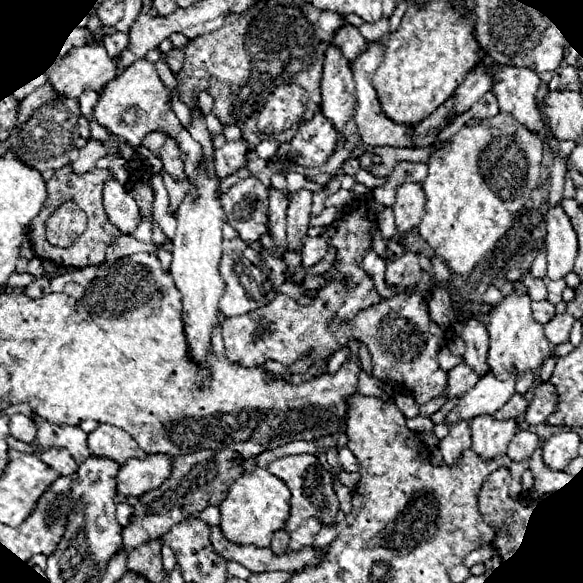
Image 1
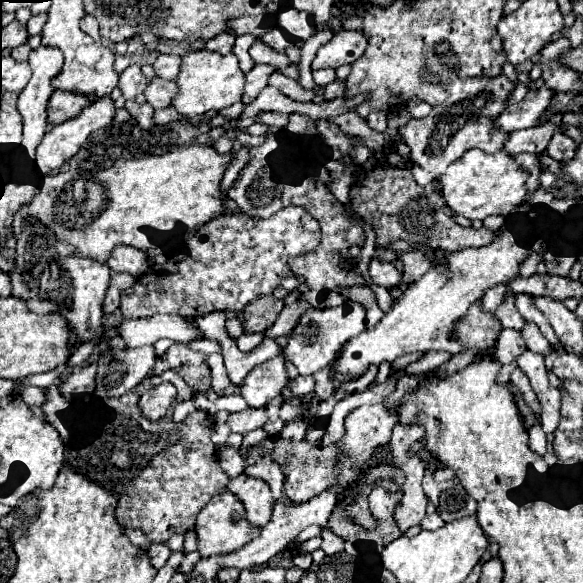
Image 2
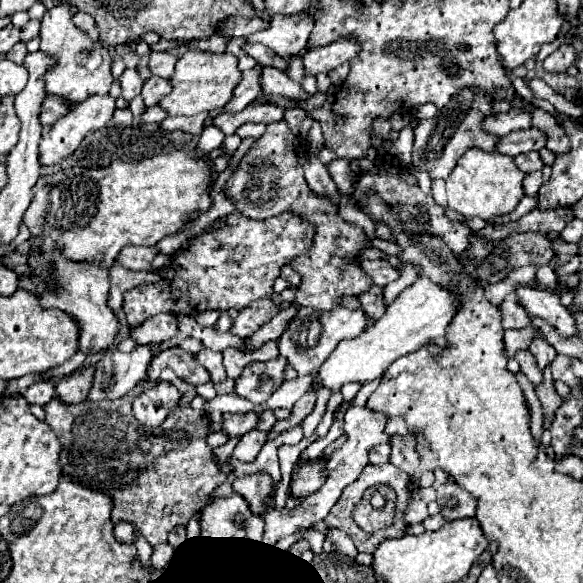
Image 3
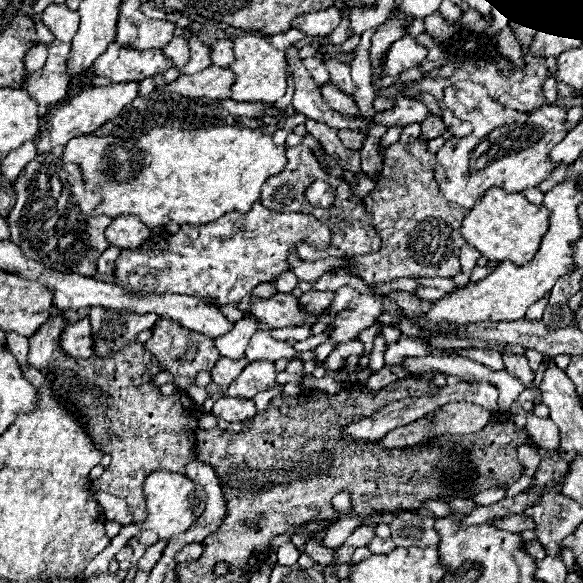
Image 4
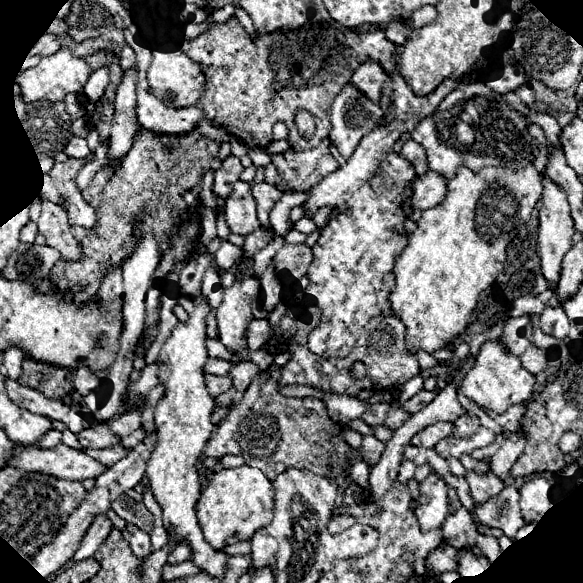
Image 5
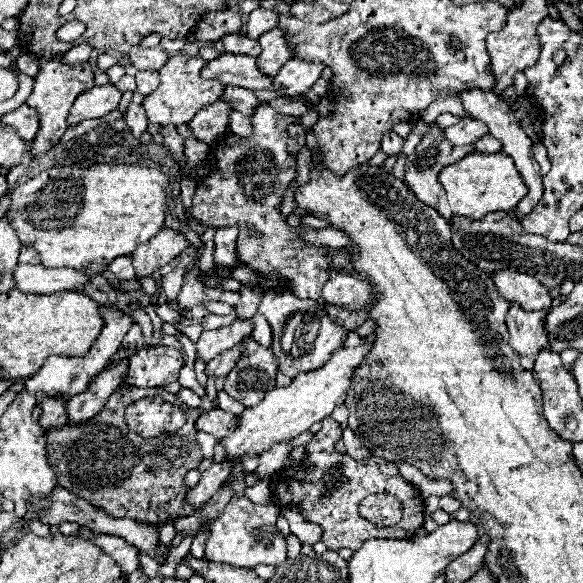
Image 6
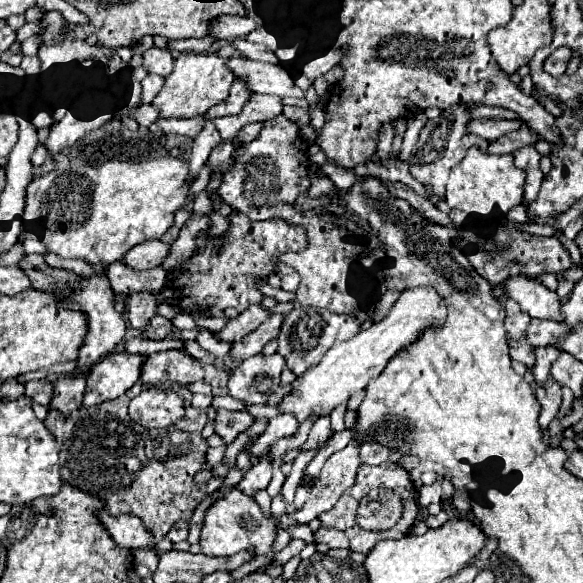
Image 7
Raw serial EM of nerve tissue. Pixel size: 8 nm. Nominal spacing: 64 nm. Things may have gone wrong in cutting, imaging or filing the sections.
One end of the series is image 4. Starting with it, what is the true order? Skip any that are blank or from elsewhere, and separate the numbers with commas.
4, 5, 2, 3, 7, 1, 6

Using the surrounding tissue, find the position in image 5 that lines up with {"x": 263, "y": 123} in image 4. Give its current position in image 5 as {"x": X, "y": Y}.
{"x": 449, "y": 359}

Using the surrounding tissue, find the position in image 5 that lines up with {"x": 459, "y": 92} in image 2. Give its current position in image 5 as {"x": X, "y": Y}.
{"x": 320, "y": 550}

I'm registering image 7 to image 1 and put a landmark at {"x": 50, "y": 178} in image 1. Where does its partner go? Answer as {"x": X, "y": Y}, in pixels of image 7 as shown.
{"x": 354, "y": 551}

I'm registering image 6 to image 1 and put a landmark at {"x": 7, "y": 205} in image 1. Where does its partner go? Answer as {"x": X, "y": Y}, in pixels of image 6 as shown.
{"x": 402, "y": 568}

